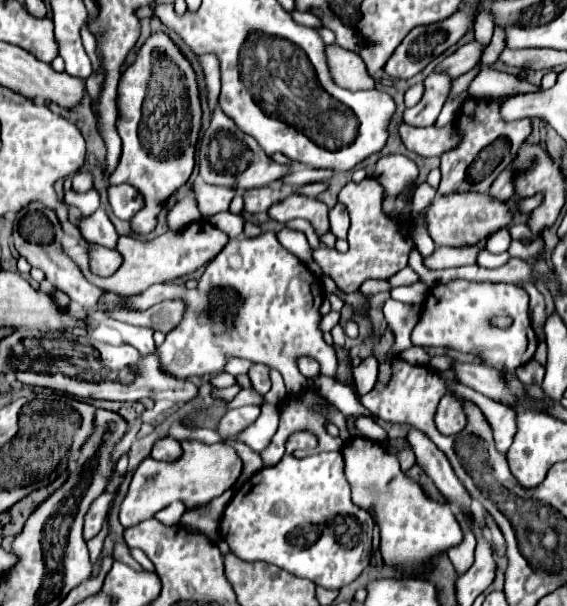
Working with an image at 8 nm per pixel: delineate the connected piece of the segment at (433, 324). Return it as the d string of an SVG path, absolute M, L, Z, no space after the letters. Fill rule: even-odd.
M456 279L446 285L436 285L428 291L424 313L412 335L414 345L440 345L458 351L468 351L496 369L516 369L528 363L538 345L528 319L528 293L520 285L478 283L464 279ZM500 311L508 313L514 319L512 327L506 331L488 325L488 319Z

